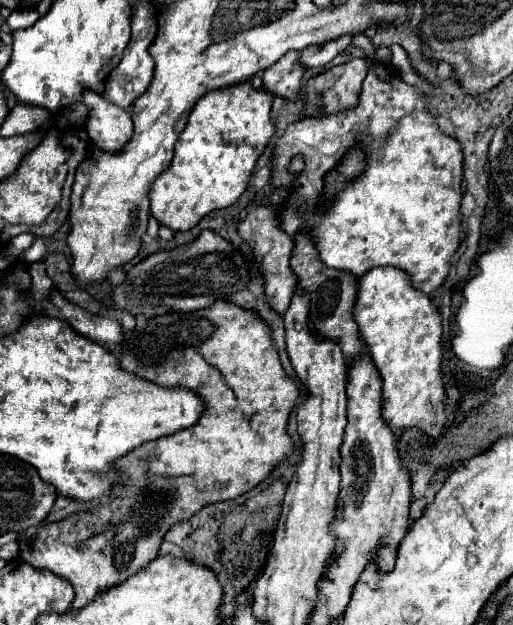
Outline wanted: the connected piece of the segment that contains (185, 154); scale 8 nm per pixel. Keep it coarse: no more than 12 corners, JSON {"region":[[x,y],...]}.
{"region":[[250,80],[196,102],[150,214],[174,232],[240,198],[276,132]]}

